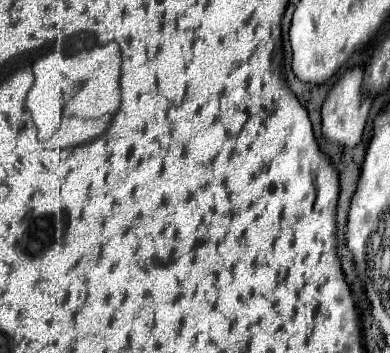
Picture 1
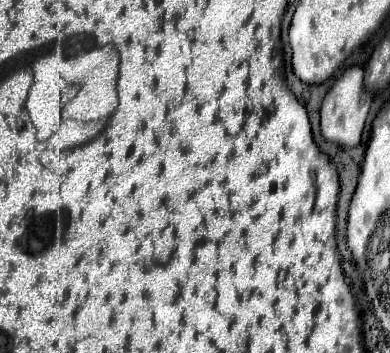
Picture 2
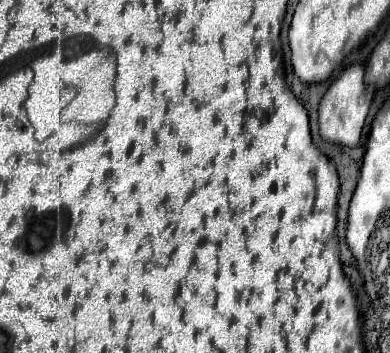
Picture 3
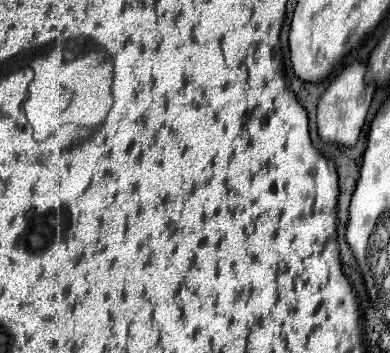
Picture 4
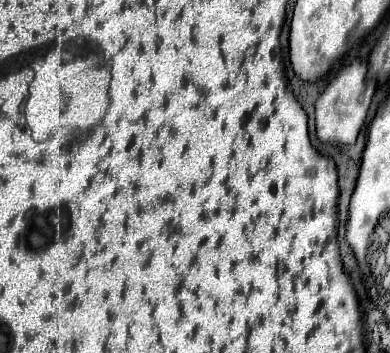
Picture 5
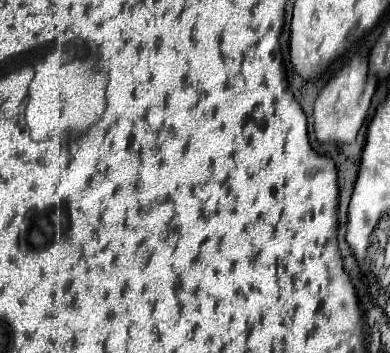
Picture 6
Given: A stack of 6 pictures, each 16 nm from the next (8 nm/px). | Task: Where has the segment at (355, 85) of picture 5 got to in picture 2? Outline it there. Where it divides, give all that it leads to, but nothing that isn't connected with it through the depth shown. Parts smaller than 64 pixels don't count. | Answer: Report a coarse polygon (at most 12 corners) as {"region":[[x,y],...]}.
{"region":[[354,64],[320,104],[320,134],[356,146],[372,104]]}

